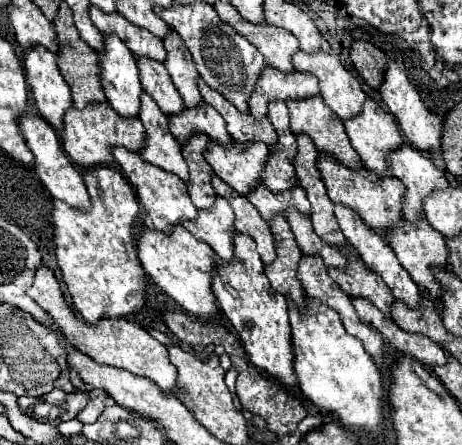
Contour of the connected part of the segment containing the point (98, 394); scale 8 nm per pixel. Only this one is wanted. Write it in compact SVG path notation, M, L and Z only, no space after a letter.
M92 390L90 392L90 402L88 406L78 414L78 420L82 424L92 424L98 420L98 416L102 414L102 410L106 408L106 402L108 402L108 394L104 390Z

